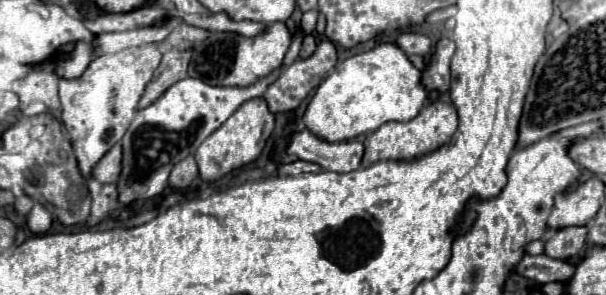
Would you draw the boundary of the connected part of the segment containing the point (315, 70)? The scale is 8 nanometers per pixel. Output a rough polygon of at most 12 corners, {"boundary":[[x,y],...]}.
{"boundary":[[320,41],[264,93],[270,113],[290,113],[334,69],[336,47]]}

